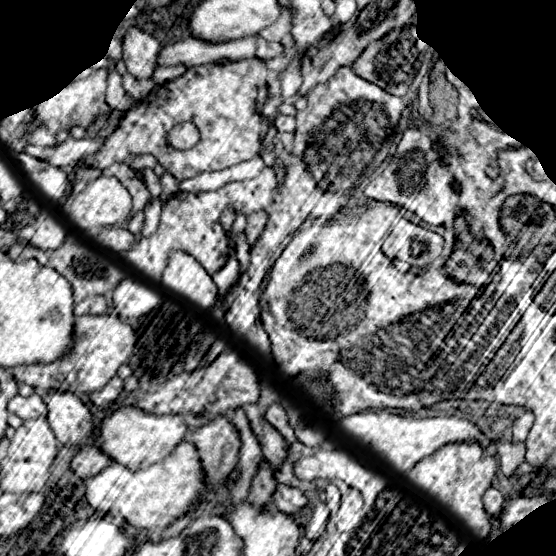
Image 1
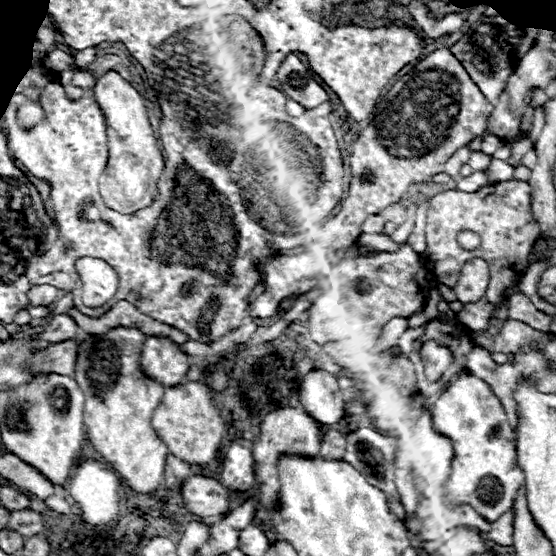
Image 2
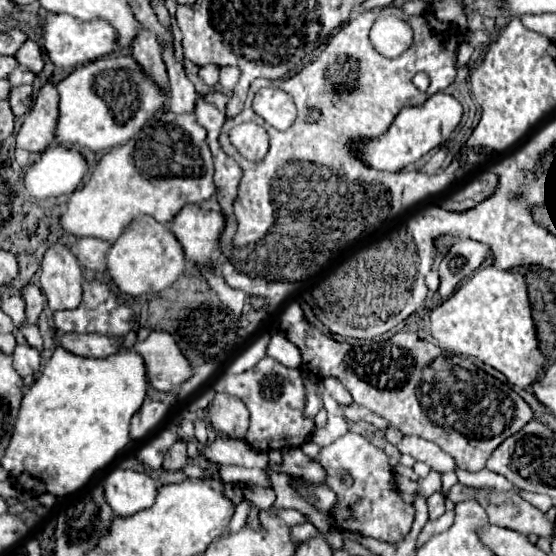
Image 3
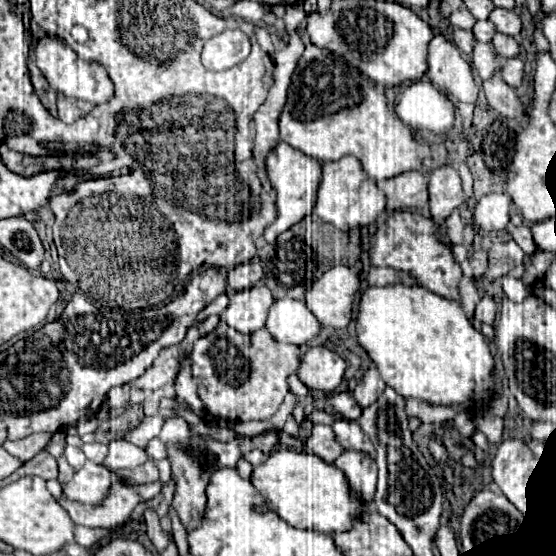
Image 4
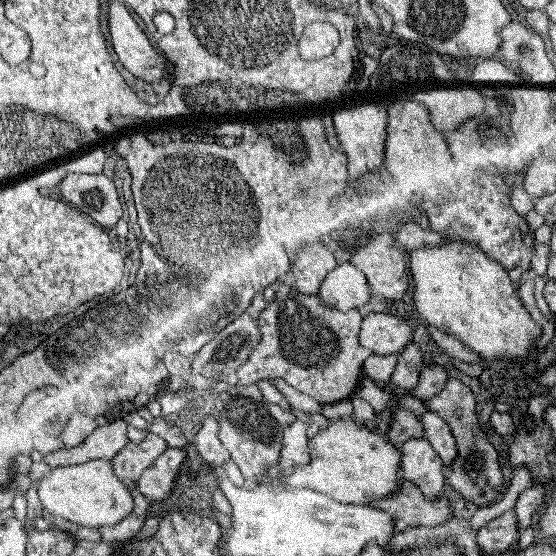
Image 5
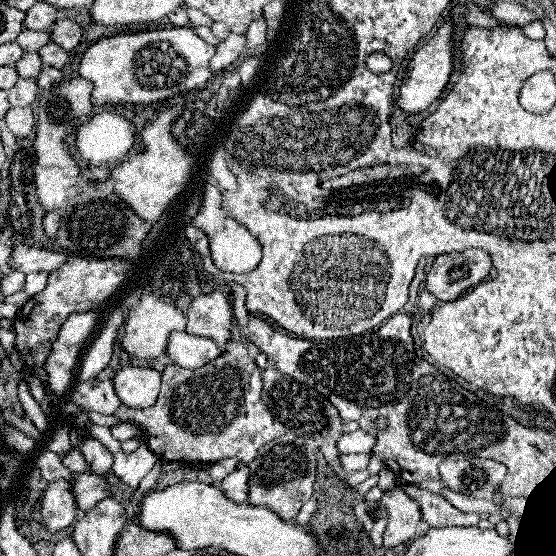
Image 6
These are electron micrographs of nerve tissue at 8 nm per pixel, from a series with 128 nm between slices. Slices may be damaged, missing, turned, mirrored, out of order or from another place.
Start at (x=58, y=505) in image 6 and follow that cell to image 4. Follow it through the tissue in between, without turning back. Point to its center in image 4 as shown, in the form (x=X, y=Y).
(x=349, y=436)

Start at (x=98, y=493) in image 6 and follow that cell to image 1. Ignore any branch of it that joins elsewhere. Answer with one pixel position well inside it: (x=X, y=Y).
(x=117, y=239)

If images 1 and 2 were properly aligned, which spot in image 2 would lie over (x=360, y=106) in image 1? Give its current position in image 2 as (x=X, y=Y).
(x=447, y=98)

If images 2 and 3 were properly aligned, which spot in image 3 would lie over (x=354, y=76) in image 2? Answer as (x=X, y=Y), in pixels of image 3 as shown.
(x=473, y=323)

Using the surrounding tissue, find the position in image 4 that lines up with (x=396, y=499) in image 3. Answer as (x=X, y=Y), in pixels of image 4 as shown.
(x=101, y=472)

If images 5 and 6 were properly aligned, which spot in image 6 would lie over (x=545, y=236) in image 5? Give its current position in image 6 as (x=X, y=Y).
(x=8, y=310)

